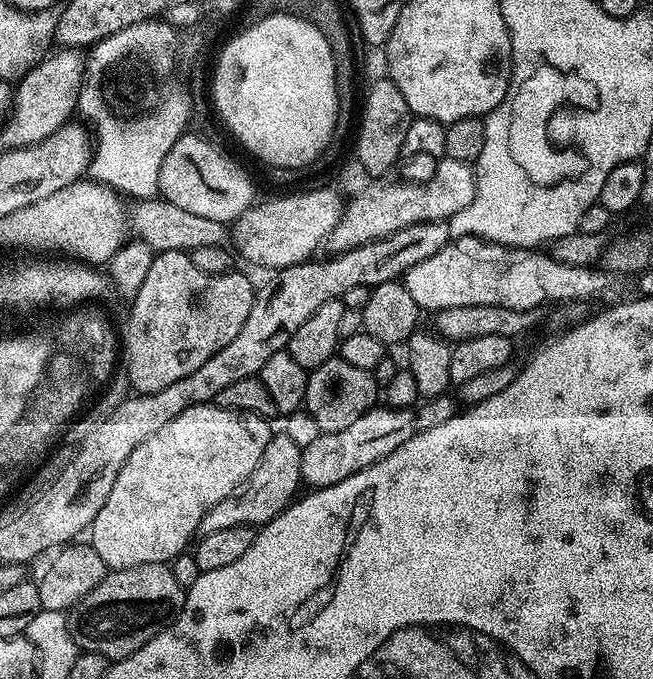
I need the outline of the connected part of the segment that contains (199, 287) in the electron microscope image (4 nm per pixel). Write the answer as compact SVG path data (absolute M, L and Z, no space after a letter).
M187 251L156 252L138 294L131 297L128 325L122 328L122 333L128 338L129 355L122 360L122 368L129 374L131 391L143 394L166 390L166 386L178 382L178 378L194 374L206 358L218 354L218 350L222 350L222 346L229 344L238 335L238 330L242 330L255 297L254 284L239 270L215 276L198 270Z

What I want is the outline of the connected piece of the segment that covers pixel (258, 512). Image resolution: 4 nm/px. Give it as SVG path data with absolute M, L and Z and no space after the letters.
M273 435L262 454L260 465L252 471L252 477L248 480L247 485L241 487L235 494L226 497L222 502L218 502L218 506L214 506L214 510L210 510L206 514L206 518L202 518L202 522L198 522L196 536L215 534L218 530L226 530L230 526L268 524L275 516L285 512L289 504L297 499L298 493L301 491L299 488L302 488L301 474L302 449L286 435Z

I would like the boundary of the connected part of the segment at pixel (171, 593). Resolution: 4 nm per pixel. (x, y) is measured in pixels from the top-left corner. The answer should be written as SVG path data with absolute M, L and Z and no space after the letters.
M143 564L109 571L90 594L71 609L70 623L77 649L97 652L112 662L124 660L179 618L185 595L186 589L174 578L168 564Z

